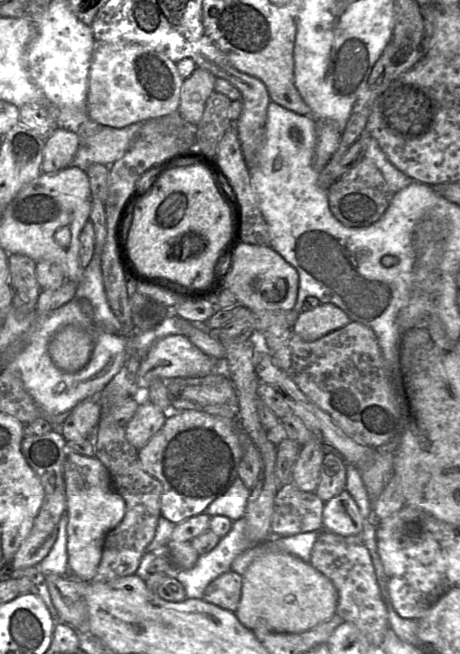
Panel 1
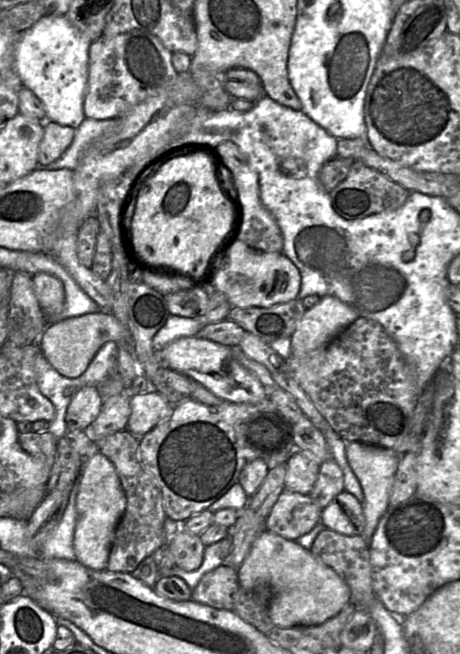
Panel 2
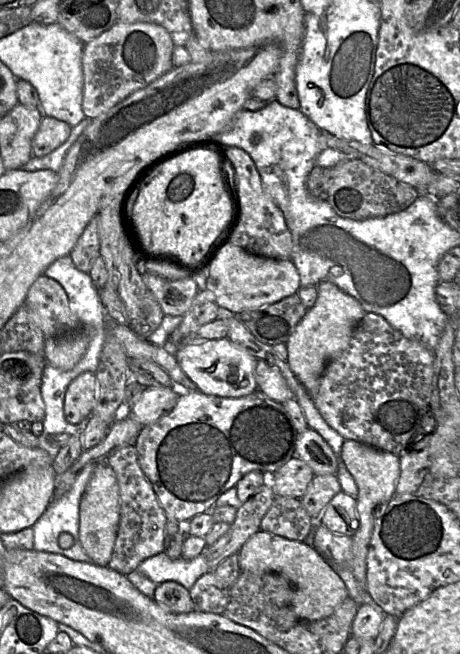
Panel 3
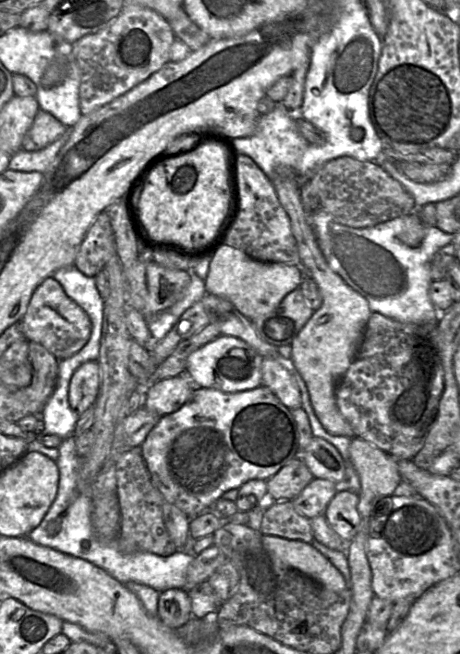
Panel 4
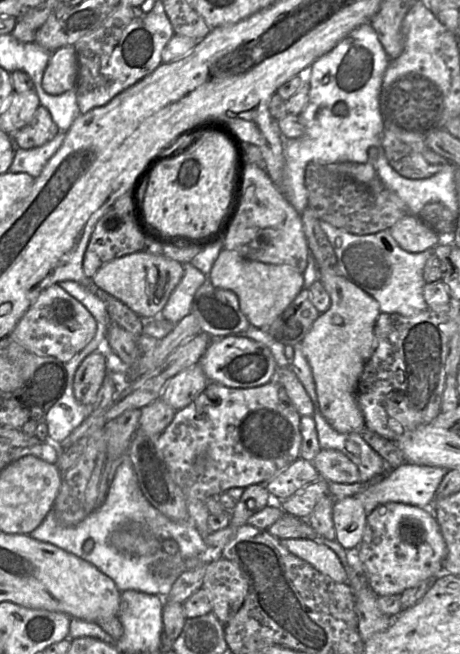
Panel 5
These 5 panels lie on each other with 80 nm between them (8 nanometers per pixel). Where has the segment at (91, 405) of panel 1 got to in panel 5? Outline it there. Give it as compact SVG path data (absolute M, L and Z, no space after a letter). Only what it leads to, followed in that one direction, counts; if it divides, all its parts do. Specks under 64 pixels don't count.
M100 351L87 355L74 376L74 395L84 405L92 404L107 374L107 361Z

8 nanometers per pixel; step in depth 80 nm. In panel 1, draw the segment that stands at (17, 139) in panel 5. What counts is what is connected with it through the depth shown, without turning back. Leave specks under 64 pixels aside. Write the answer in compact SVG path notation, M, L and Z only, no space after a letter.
M61 127L45 138L43 146L42 173L55 173L73 161L80 145L78 135Z

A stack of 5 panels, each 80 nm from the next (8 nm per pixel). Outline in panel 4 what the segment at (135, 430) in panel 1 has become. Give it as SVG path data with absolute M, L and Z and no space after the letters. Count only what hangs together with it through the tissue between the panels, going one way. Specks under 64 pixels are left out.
M186 374L153 383L144 394L144 407L160 417L178 410L194 391L194 383Z

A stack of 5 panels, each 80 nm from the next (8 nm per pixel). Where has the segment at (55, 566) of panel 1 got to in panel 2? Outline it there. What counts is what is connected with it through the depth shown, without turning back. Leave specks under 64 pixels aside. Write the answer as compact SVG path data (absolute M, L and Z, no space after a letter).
M78 480L70 491L68 503L60 522L53 533L46 539L40 557L43 560L63 559L76 561L73 548L73 538L78 519L77 513Z

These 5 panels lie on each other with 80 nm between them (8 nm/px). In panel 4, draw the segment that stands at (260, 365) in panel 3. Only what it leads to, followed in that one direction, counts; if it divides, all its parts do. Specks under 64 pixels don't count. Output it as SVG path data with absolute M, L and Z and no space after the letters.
M272 359L263 360L262 384L289 410L301 407L301 395L295 378L278 362Z

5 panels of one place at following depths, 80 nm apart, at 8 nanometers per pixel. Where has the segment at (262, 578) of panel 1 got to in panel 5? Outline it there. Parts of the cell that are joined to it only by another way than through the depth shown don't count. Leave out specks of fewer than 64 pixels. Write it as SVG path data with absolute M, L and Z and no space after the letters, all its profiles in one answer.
M302 538L280 539L280 543L290 553L308 562L332 580L347 583L347 572L336 553L329 547Z

